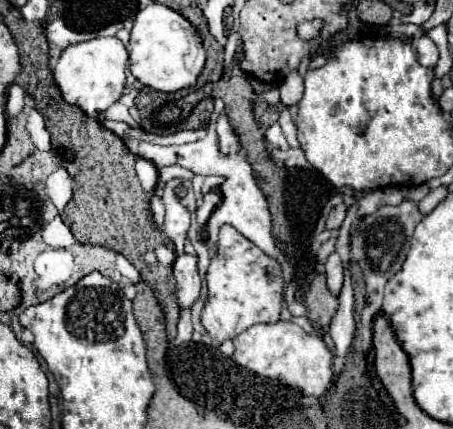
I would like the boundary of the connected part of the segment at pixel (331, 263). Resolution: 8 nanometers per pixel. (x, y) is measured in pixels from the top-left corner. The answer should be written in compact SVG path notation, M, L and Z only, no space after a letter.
M336 251L328 255L324 267L326 267L328 287L330 287L330 291L332 291L334 295L338 295L340 289L342 289L342 277L344 277L344 275L342 275L342 261L340 261L340 257L338 257Z

